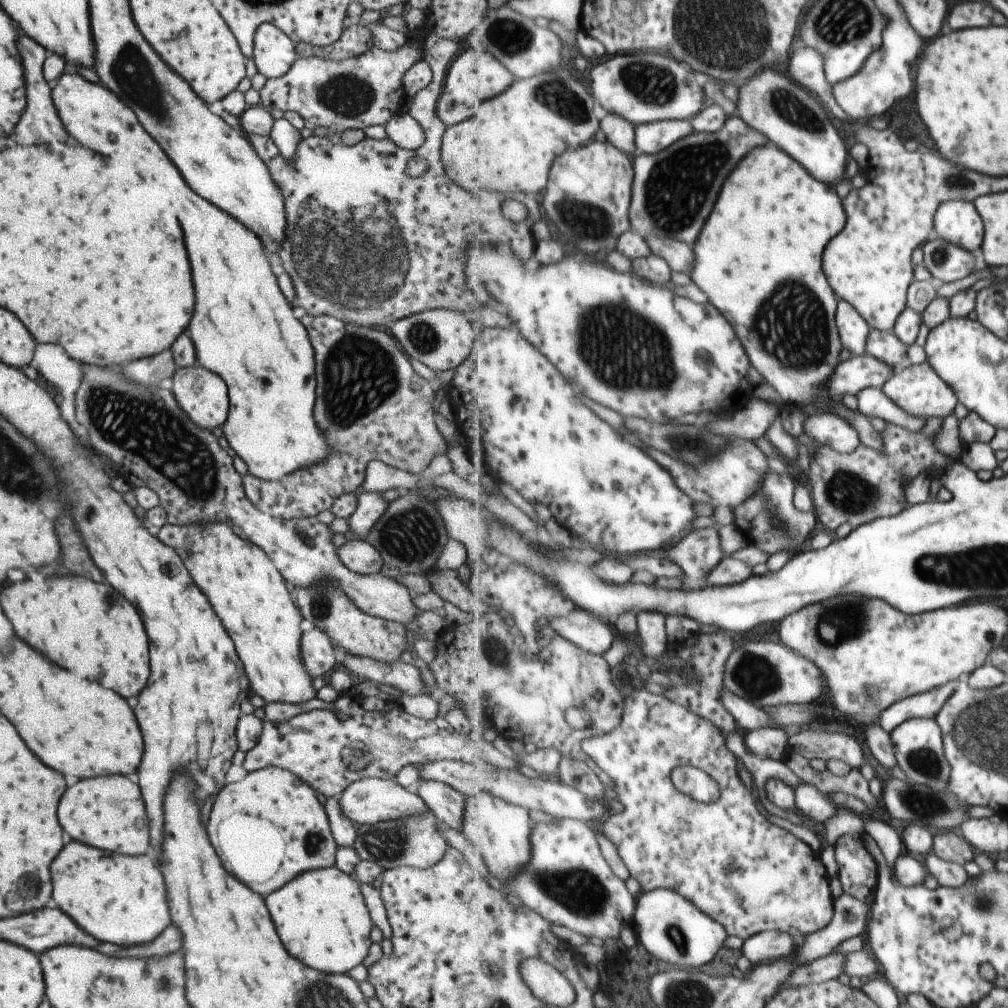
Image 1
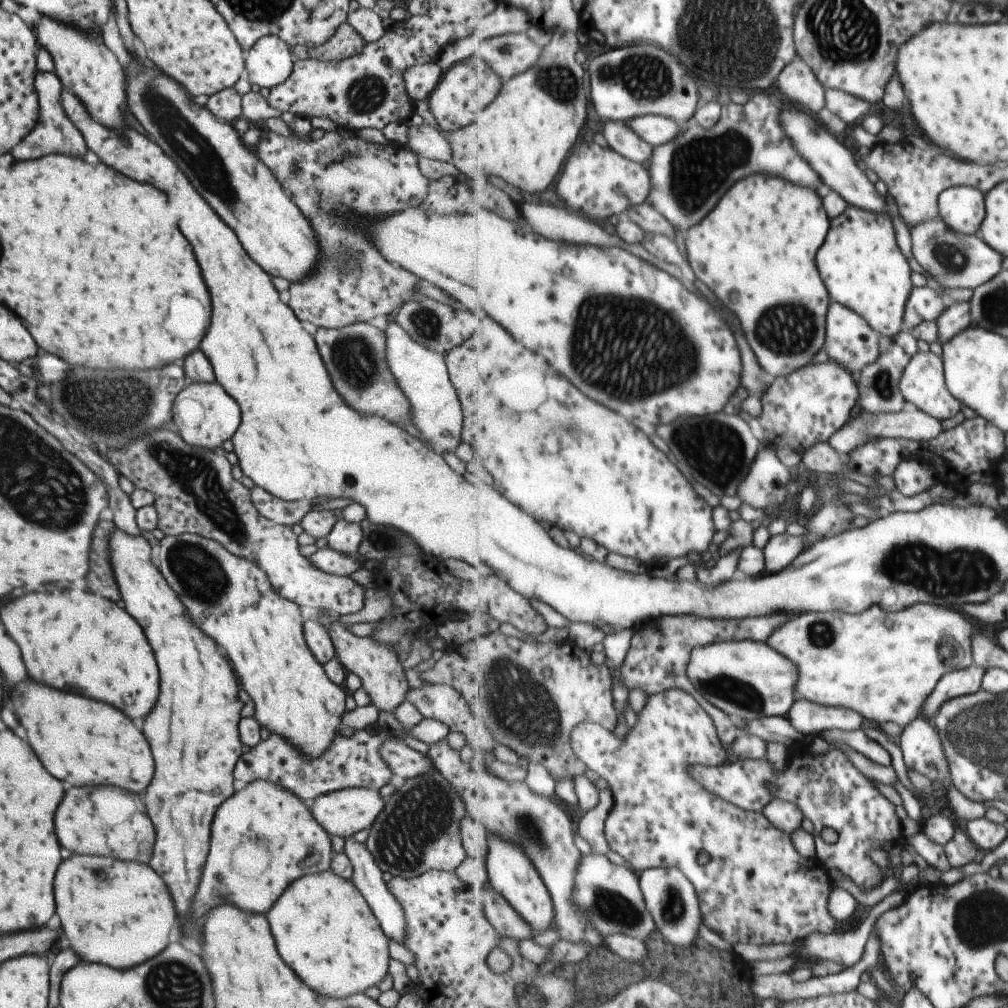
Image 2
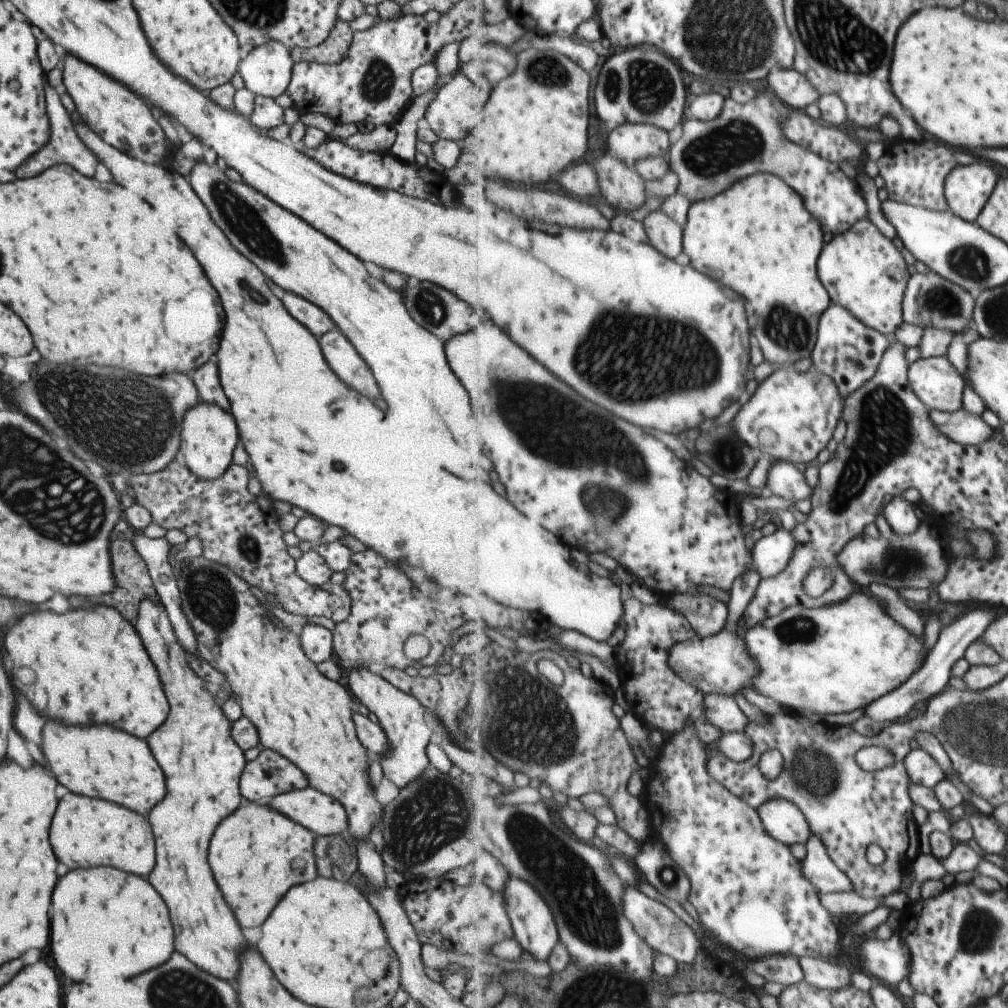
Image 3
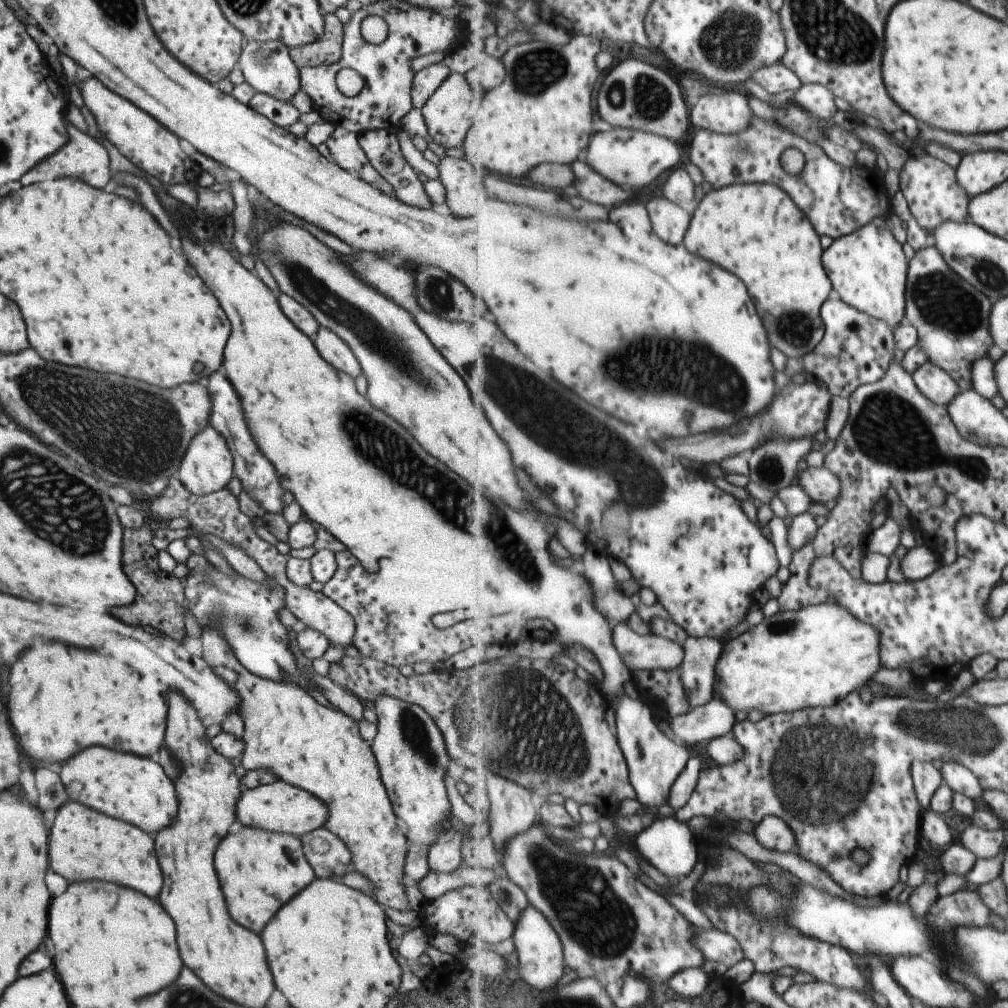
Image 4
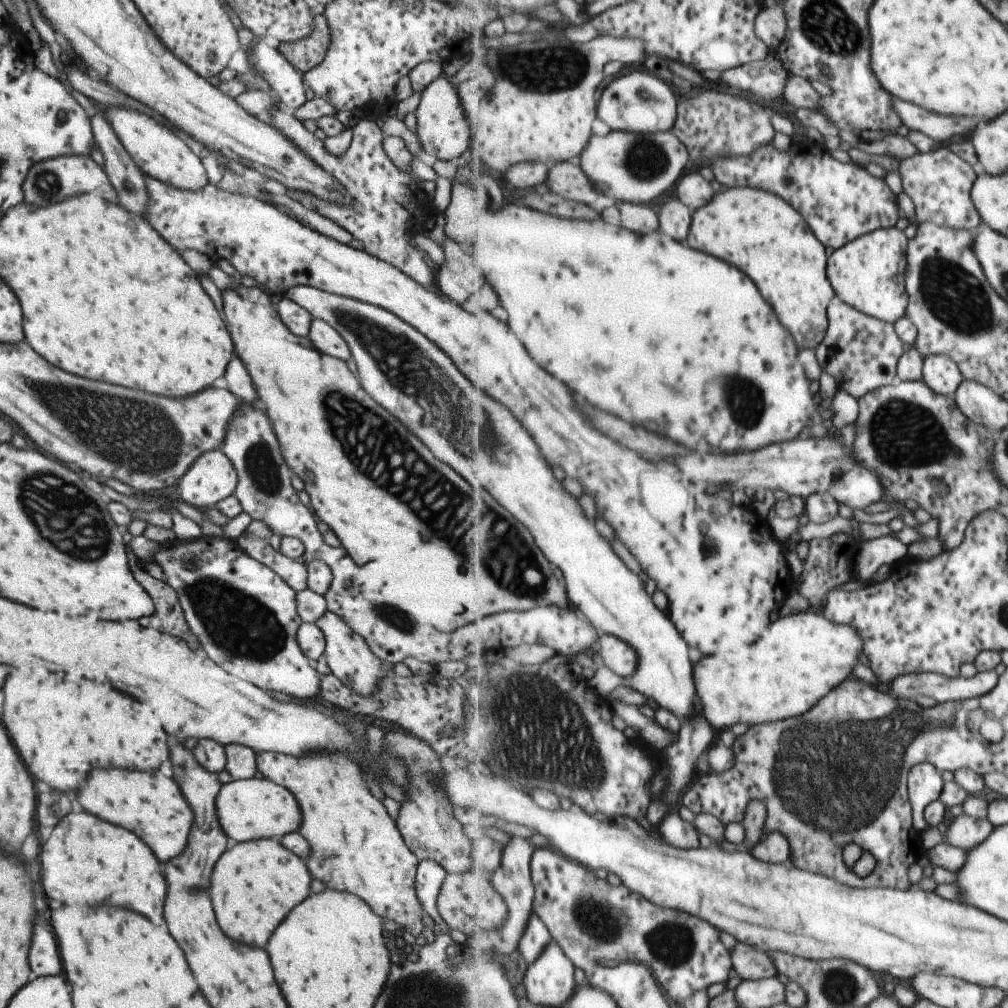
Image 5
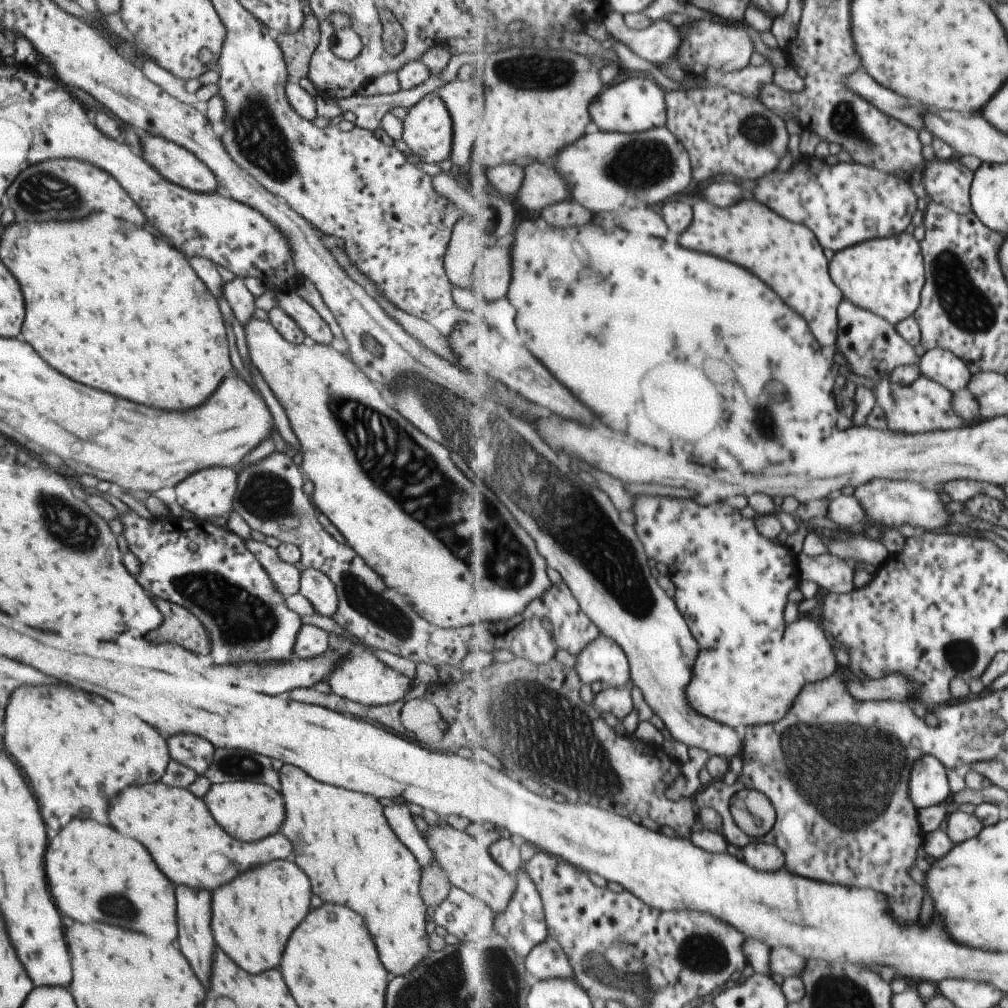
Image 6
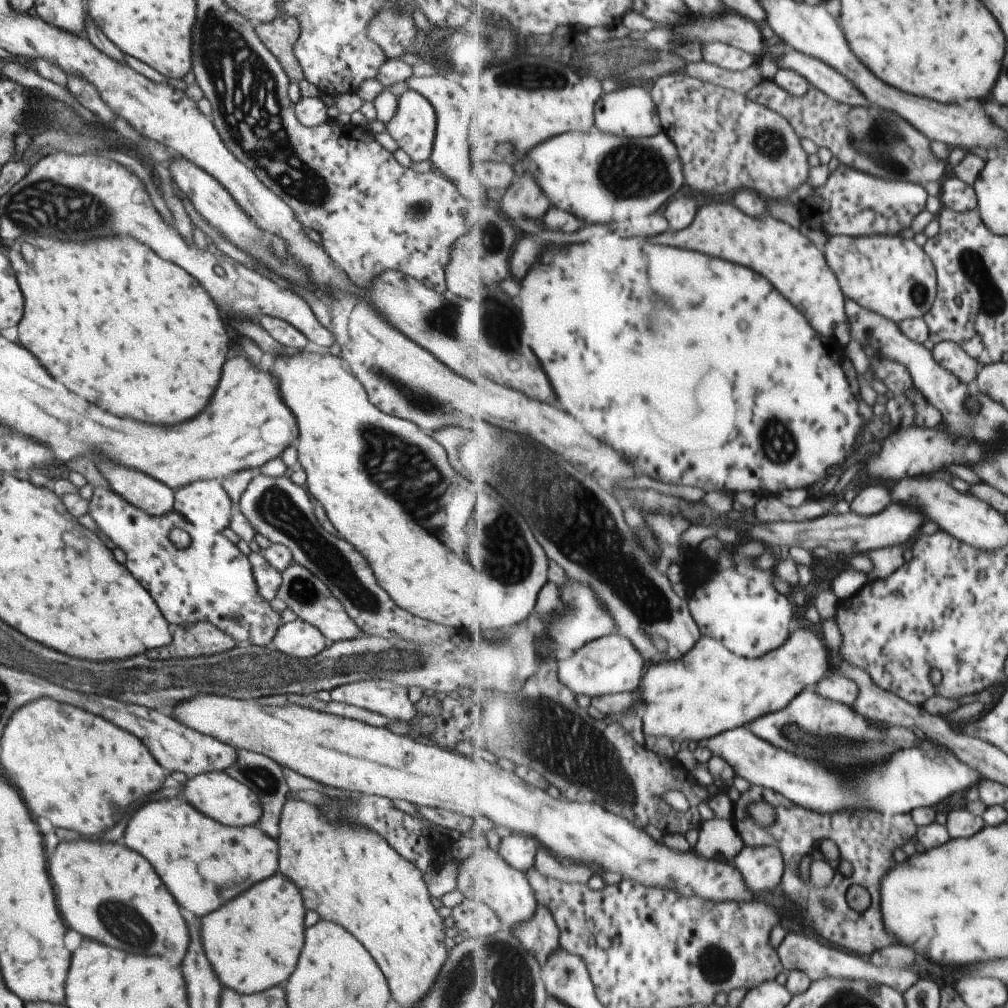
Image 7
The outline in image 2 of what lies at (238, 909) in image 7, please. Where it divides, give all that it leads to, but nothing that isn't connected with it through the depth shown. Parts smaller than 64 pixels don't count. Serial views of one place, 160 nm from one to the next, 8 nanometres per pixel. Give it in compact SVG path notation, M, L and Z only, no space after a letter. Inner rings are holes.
M252 780L229 796L211 822L209 852L203 864L199 888L193 894L189 920L205 916L223 896L249 910L267 910L289 882L303 874L330 868L333 855L329 836L314 820L308 804L275 781Z

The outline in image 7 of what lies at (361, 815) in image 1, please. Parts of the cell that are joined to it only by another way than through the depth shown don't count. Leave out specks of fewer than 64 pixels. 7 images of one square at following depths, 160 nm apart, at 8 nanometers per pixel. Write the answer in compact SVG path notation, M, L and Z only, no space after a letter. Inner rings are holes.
M221 771L195 775L183 785L183 794L179 796L185 796L185 800L193 808L203 812L205 816L209 816L225 826L239 826L241 828L253 827L258 824L262 813L259 797L247 785L233 780L226 774L221 774Z

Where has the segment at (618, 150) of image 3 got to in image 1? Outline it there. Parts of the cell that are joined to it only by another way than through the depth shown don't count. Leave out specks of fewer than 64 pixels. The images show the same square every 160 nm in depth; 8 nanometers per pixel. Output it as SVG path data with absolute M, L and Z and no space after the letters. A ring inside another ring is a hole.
M661 120L637 125L636 128L635 144L637 144L637 150L646 154L665 151L679 140L694 133L692 125L686 120Z

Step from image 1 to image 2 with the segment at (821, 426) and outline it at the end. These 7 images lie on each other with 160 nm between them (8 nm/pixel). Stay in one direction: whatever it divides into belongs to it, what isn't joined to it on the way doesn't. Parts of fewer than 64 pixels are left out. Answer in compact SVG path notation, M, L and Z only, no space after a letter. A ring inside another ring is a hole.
M907 404L898 413L857 413L850 421L847 421L829 440L837 452L849 455L864 443L874 439L915 439L916 441L933 442L947 428L941 424L941 419L920 411L917 407Z

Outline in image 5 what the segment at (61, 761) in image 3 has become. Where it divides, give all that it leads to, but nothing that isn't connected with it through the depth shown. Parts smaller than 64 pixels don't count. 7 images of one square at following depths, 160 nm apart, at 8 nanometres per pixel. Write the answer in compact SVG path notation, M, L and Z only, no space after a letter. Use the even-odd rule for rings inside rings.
M93 768L85 778L85 786L75 792L77 802L83 810L97 814L99 818L113 822L121 828L131 830L141 838L157 860L169 860L185 848L185 836L191 826L191 810L187 808L183 795L171 778L153 772L129 772L129 770L97 770Z

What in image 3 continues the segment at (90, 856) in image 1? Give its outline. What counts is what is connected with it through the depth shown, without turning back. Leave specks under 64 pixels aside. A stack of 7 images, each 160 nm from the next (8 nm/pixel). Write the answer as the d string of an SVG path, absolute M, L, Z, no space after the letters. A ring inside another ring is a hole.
M77 868L77 870L69 870L65 876L61 876L55 884L55 890L53 890L53 896L51 896L51 934L49 934L49 950L51 950L51 956L53 956L53 962L55 966L61 970L61 974L73 982L101 982L101 980L110 980L110 990L111 988L117 988L119 984L123 984L125 980L133 979L113 979L113 978L133 978L149 968L155 968L159 964L163 964L171 950L173 950L173 932L171 932L171 922L169 922L169 916L167 916L167 908L161 900L161 896L151 888L151 884L141 878L141 876L129 876L121 870L115 870L115 868Z

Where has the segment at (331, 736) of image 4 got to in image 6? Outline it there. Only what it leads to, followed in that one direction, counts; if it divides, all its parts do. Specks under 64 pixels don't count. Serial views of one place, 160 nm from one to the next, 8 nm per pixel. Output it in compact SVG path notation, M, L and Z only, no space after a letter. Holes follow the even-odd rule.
M289 764L281 766L277 774L278 791L284 802L284 819L279 832L291 842L295 864L307 874L311 892L323 902L343 904L355 910L371 932L383 966L395 975L408 973L429 951L425 931L426 906L419 894L421 868L409 849L387 826L383 808L373 796L321 784Z

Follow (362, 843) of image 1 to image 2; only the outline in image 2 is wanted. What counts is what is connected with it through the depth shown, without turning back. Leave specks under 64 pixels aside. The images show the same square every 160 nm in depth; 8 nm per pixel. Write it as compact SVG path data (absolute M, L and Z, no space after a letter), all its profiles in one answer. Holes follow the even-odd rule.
M433 768L424 775L405 779L403 785L385 798L380 813L370 824L368 838L365 839L364 845L376 862L377 868L382 873L391 874L392 877L408 879L425 871L467 870L467 856L463 850L457 826L464 814L464 806L460 798L443 776Z

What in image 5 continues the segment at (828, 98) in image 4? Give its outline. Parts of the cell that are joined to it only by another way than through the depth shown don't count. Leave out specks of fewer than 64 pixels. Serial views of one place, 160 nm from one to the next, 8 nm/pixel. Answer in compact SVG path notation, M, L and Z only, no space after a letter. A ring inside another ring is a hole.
M791 75L785 87L783 101L796 109L809 108L817 112L823 110L825 97L813 88L809 79Z

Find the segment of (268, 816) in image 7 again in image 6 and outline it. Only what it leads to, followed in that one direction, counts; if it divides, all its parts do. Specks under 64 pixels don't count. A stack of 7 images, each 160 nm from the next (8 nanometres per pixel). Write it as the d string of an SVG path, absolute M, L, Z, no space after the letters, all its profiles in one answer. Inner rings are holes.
M215 750L211 766L199 776L207 777L213 784L235 782L237 779L261 779L274 791L280 789L271 760L245 750Z

